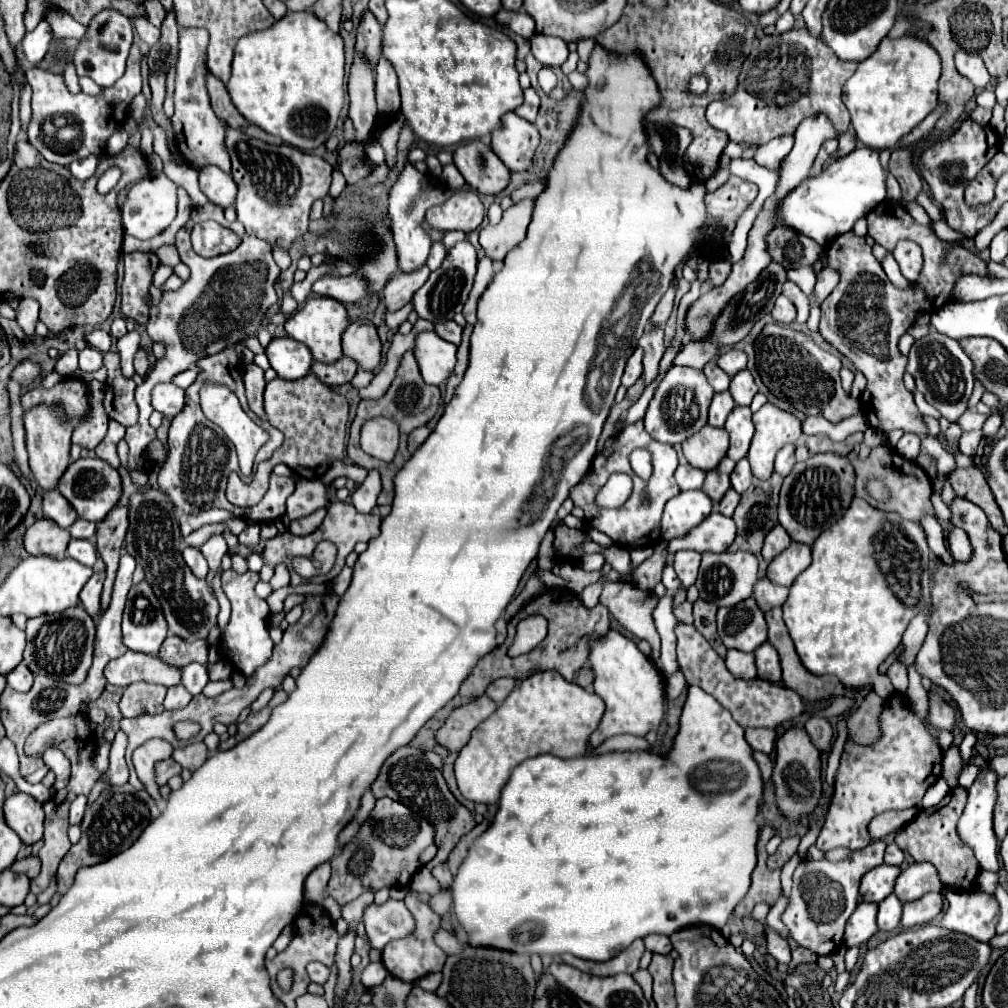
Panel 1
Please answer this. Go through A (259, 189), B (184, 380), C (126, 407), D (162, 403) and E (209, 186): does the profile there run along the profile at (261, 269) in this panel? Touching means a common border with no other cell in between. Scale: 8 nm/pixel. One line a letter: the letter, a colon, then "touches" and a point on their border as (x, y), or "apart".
A: touches (252, 234)
B: touches (183, 371)
C: touches (137, 408)
D: touches (152, 392)
E: touches (216, 205)

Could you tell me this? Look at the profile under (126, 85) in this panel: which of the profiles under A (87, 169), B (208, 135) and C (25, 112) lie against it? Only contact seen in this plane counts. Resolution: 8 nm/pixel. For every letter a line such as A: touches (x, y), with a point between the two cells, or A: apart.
A: touches (82, 158)
B: apart
C: touches (31, 104)

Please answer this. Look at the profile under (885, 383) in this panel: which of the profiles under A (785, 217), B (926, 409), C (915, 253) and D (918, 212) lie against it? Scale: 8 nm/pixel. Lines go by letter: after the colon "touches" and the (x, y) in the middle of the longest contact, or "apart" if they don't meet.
A: touches (837, 237)
B: touches (916, 404)
C: touches (920, 270)
D: touches (925, 225)

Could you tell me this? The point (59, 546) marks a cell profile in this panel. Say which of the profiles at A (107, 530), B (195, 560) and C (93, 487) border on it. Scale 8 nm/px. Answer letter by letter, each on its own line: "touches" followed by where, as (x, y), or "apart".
A: apart
B: apart
C: apart

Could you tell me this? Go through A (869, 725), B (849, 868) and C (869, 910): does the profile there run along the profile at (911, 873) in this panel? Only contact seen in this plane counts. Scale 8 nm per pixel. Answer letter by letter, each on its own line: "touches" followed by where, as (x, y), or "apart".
A: apart
B: apart
C: apart

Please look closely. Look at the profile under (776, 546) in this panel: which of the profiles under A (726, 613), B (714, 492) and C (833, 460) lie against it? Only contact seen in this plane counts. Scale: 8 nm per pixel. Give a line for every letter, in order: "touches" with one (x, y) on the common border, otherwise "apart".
A: apart
B: apart
C: touches (786, 531)

